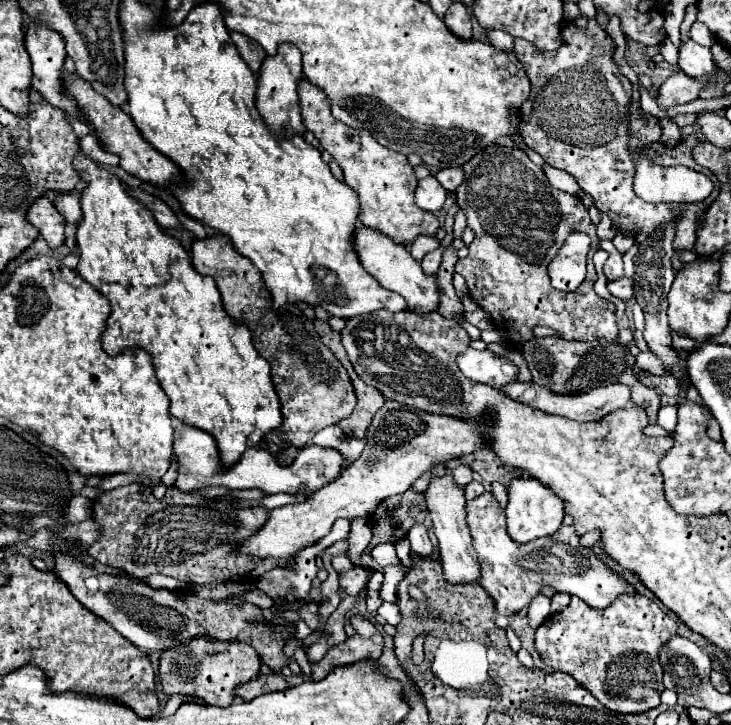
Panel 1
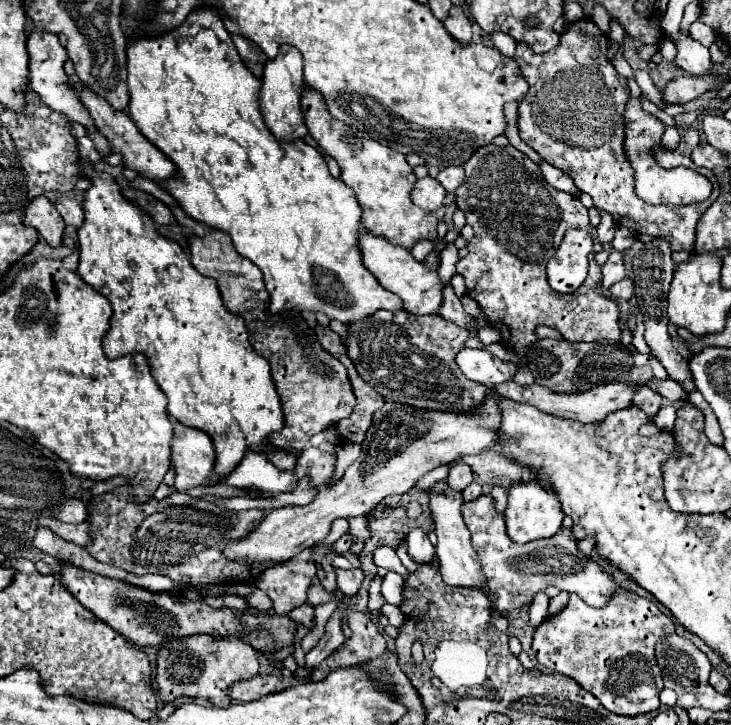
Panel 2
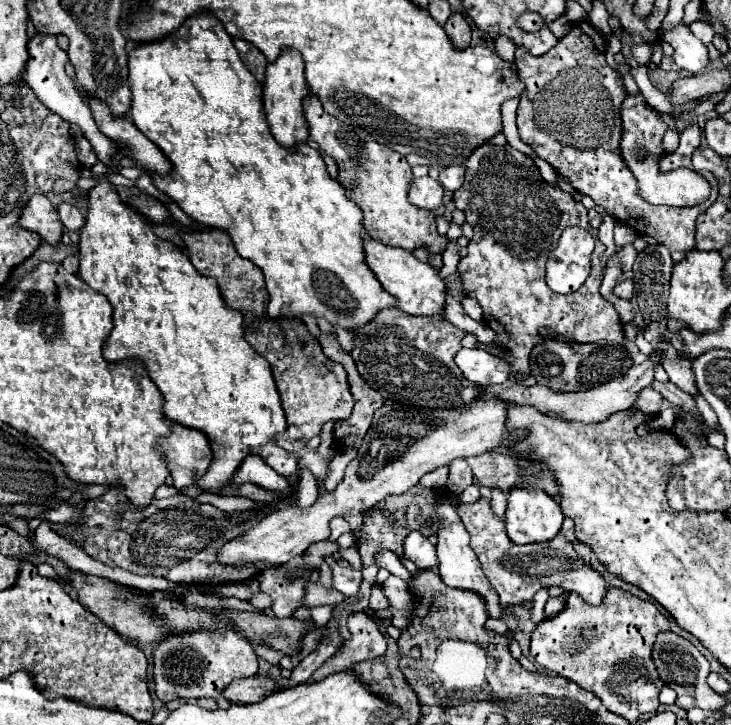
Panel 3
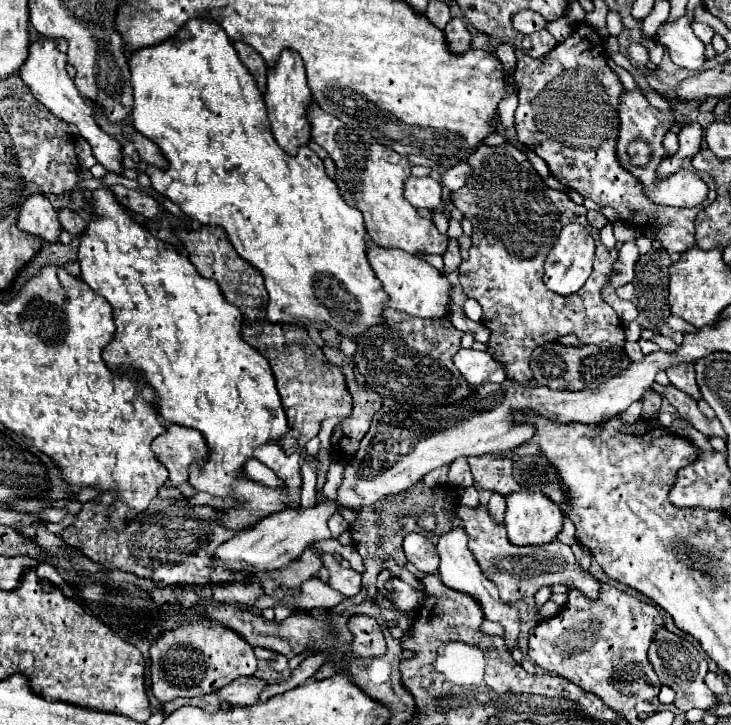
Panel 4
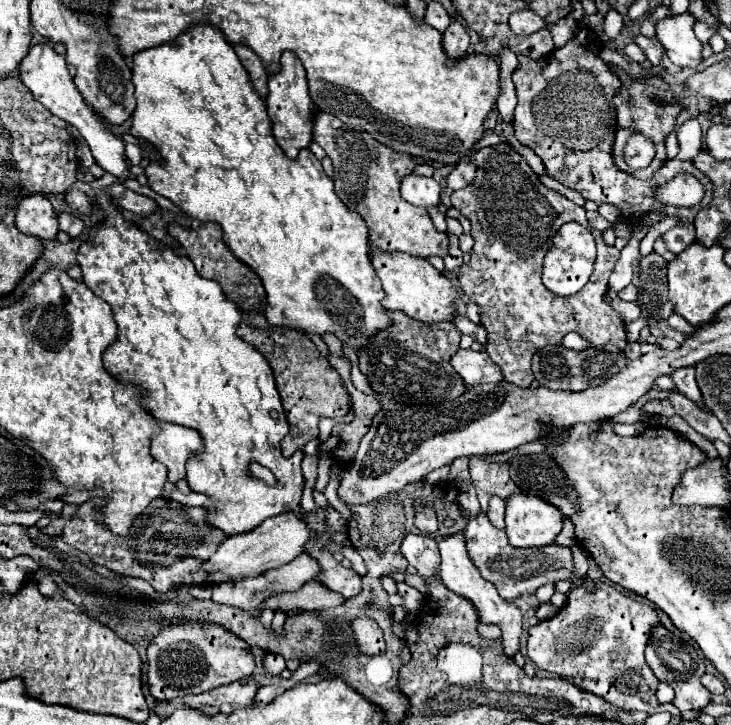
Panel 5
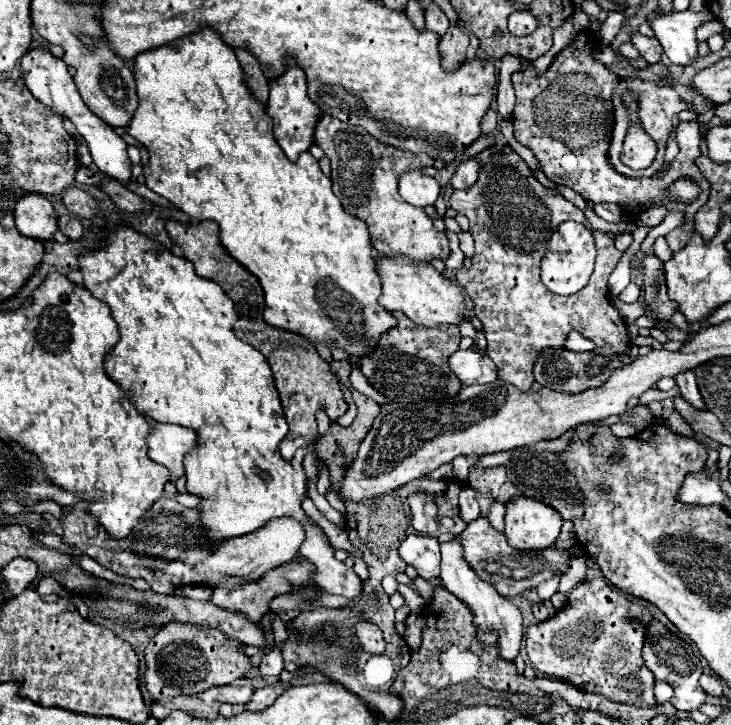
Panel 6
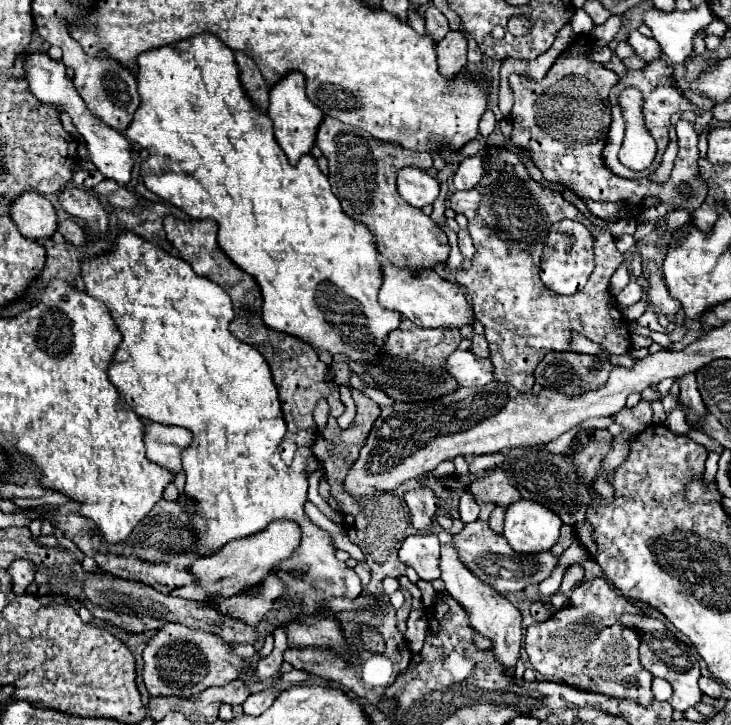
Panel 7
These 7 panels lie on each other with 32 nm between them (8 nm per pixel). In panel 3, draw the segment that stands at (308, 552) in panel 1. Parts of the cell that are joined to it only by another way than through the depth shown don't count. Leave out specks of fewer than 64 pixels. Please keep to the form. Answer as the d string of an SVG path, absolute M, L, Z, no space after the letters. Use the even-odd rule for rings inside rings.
M336 516L330 520L330 530L332 530L332 534L328 540L336 541L344 532L350 530L350 524L342 516ZM296 556L288 562L288 566L280 566L280 568L274 568L274 570L264 570L258 578L260 580L260 590L266 592L274 600L272 610L274 610L276 618L288 618L302 604L306 580L288 582L286 576L284 576L284 572L288 572L288 570L300 570L302 560L304 560L302 556Z

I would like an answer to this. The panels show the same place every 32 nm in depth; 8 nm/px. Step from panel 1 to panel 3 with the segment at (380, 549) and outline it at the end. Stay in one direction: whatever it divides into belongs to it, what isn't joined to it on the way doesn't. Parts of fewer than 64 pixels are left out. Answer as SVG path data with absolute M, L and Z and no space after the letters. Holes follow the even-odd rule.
M382 550L382 552L378 554L376 562L378 562L378 566L386 568L390 574L396 574L396 576L400 576L402 580L406 580L406 582L410 584L413 574L410 574L410 572L402 566L402 562L398 560L398 556L396 556L396 554L392 554L390 550Z

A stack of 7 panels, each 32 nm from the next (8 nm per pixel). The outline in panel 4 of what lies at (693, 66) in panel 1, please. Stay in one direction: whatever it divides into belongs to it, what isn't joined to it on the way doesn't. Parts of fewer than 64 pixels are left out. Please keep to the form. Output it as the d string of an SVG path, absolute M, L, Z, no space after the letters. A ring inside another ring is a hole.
M682 16L678 20L666 20L660 24L656 38L658 42L668 48L670 60L688 70L700 70L706 56L704 56L704 44L694 36L692 32L692 20Z

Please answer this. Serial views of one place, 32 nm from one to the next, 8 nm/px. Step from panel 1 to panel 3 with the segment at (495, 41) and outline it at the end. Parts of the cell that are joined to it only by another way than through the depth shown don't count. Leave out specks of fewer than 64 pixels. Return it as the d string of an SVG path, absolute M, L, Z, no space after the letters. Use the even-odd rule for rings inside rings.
M500 36L500 40L496 40L494 50L496 50L496 54L500 54L504 60L512 60L512 62L514 62L514 46L510 44L510 40L504 40L504 36Z

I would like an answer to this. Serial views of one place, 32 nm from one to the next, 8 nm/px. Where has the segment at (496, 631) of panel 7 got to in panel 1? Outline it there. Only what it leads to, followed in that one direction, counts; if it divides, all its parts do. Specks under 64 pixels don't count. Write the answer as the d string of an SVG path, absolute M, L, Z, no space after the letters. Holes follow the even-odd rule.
M450 470L446 476L434 478L430 482L430 488L426 490L426 502L428 502L434 534L438 538L438 554L440 554L440 562L442 562L444 580L450 584L480 582L480 562L478 562L476 550L472 548L468 524L464 522L464 504L466 504L464 490L452 482Z

